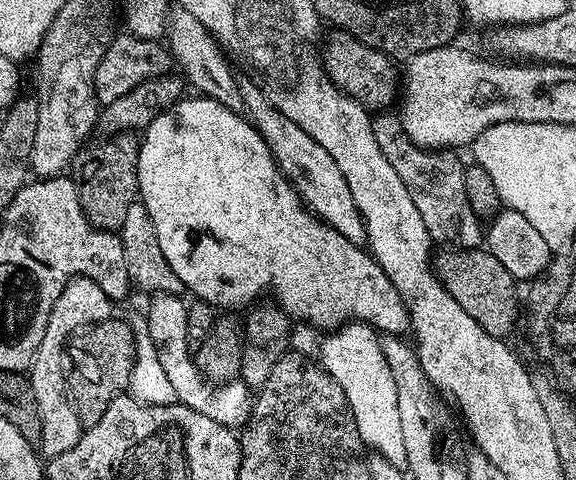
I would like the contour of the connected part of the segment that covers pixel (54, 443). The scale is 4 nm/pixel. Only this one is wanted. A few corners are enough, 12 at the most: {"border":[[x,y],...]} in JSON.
{"border":[[72,278],[47,316],[27,371],[39,404],[39,454],[79,444],[67,385],[73,335],[114,317],[114,299]]}

